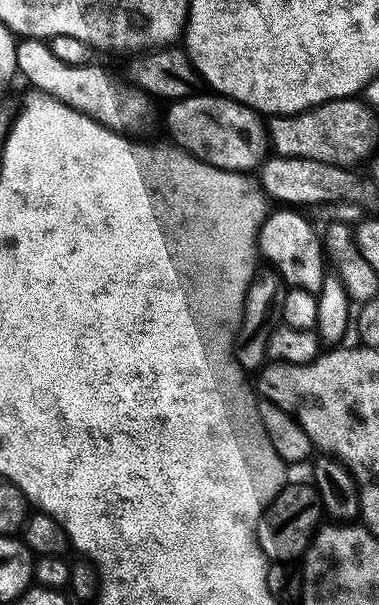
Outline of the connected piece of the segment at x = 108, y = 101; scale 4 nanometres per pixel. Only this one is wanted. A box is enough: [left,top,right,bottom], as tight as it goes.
[16,37,148,133]

